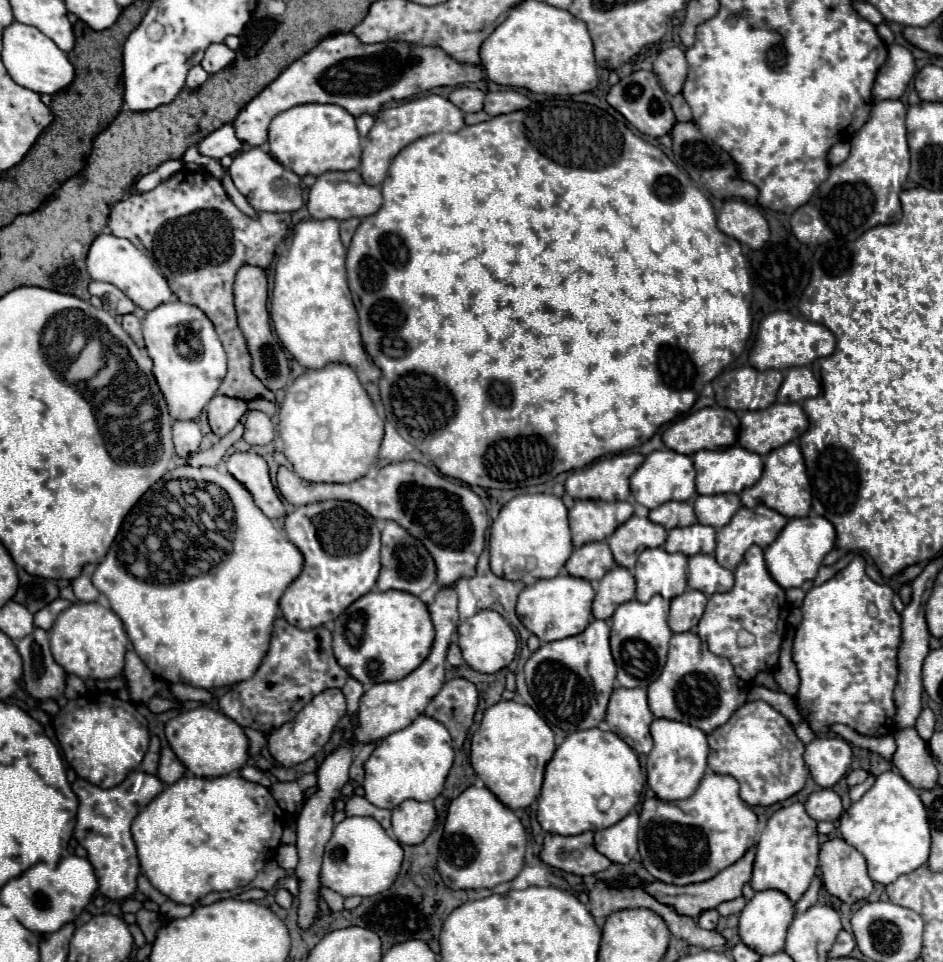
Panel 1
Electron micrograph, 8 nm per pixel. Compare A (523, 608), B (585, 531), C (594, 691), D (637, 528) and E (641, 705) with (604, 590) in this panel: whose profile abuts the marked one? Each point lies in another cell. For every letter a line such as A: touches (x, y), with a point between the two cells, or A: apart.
A: touches (592, 601)
B: apart
C: touches (601, 619)
D: touches (624, 567)
E: apart

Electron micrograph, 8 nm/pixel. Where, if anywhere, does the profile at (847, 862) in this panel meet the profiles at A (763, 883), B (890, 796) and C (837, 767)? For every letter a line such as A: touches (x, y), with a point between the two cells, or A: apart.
A: touches (818, 859)
B: touches (863, 857)
C: apart

